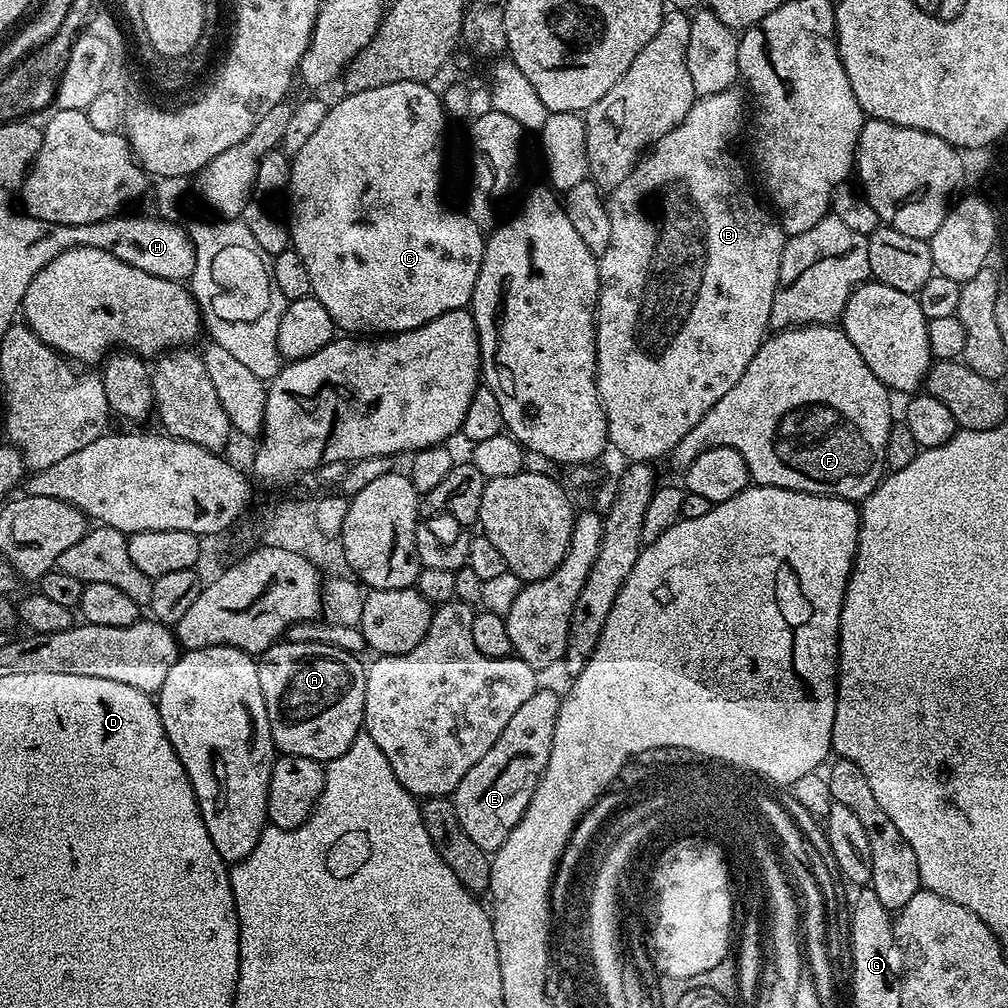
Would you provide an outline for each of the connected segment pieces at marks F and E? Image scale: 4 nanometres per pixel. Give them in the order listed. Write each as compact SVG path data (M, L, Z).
M836 324L793 326L765 339L742 378L702 414L702 422L672 448L666 460L677 470L683 470L706 450L733 448L742 454L749 477L756 484L862 502L886 475L886 438L890 438L894 423L891 398L888 387L874 378L874 370L866 366L866 358L858 354L858 346L850 342L843 327Z
M544 686L537 687L536 692L530 694L530 699L514 713L514 718L510 718L506 730L502 730L502 734L498 734L498 742L494 742L494 746L490 746L490 750L486 750L486 755L463 776L462 782L458 782L455 792L452 793L450 799L453 806L456 807L458 822L462 826L462 830L466 830L469 838L482 851L495 854L502 846L502 842L506 842L510 830L522 818L524 813L522 806L530 806L532 795L528 792L520 792L520 790L535 790L538 782L544 777L546 762L550 762L550 746L554 746L554 726L558 722L561 699L559 691L556 693Z

